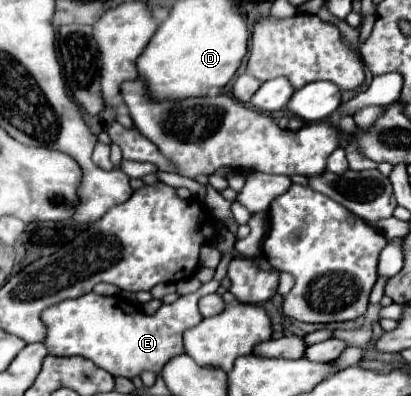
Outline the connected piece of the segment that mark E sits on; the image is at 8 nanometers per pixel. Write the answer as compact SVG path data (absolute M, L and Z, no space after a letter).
M218 282L202 284L200 290L180 296L172 304L160 306L150 316L140 312L138 306L130 304L122 296L106 298L90 292L86 296L60 302L42 314L42 320L48 326L48 334L44 340L48 346L48 354L88 358L96 366L108 370L112 376L134 378L144 370L158 374L172 356L184 352L184 330L202 322L202 314L198 312L198 300L204 294L216 292L216 288Z

